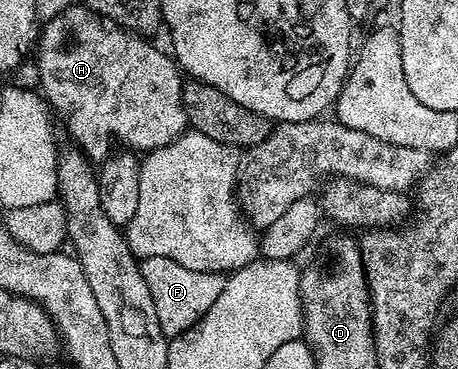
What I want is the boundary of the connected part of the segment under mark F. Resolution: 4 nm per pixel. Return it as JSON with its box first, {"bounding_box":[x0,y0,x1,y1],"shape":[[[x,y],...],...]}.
{"bounding_box":[141,256,226,339],"shape":[[[151,256],[144,259],[141,262],[141,272],[155,300],[155,314],[159,316],[159,328],[163,328],[168,339],[179,337],[181,333],[191,329],[215,304],[226,282],[225,274],[195,272],[191,268],[183,268],[183,264],[175,264],[175,260],[167,256]]]}

